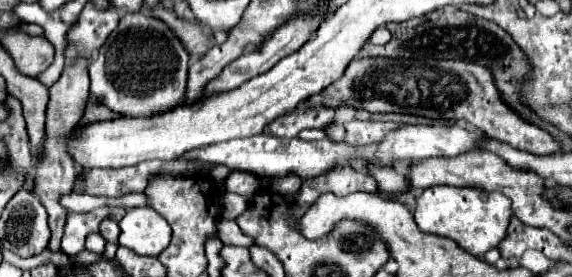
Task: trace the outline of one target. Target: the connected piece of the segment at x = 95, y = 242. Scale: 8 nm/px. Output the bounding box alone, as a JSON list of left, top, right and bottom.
[86,234,104,254]

